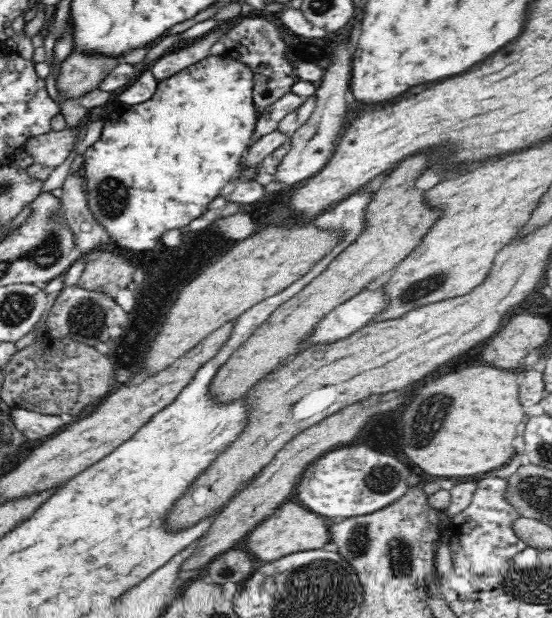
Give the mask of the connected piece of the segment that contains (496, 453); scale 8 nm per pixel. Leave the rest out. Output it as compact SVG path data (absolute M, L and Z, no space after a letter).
M493 365L467 367L459 373L449 373L427 385L422 384L409 400L403 413L403 449L405 455L429 475L484 476L491 469L506 466L516 454L513 441L525 413L519 403L519 383L515 373Z

